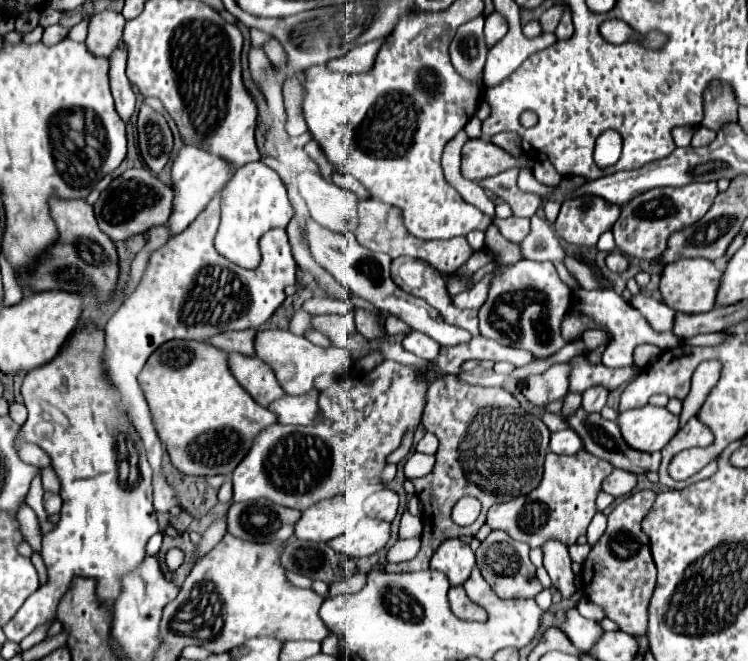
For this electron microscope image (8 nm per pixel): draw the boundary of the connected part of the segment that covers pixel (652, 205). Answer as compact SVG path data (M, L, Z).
M710 181L710 183L688 183L684 187L658 187L634 197L632 201L622 205L622 215L612 229L616 247L622 253L638 257L642 261L658 259L668 247L668 237L672 233L694 225L706 215L716 193L718 193L716 181Z

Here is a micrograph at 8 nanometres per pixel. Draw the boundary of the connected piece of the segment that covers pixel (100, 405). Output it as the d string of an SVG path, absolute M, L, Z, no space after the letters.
M86 321L82 329L76 329L64 343L58 357L32 369L22 381L28 421L22 427L20 437L36 443L48 453L52 469L60 479L60 497L64 505L56 529L46 533L42 539L42 559L48 569L48 583L32 593L20 611L4 625L7 639L16 643L30 635L38 625L56 619L60 597L66 593L72 577L76 575L94 577L98 581L96 593L100 601L112 607L120 595L120 577L136 569L146 555L146 541L158 533L156 511L152 505L152 469L146 459L144 443L140 443L140 435L136 435L136 429L128 423L128 419L124 419L124 411L120 411L120 403L116 403L116 391L112 391L112 387L108 387L108 379L104 379L100 359L104 359L104 329Z

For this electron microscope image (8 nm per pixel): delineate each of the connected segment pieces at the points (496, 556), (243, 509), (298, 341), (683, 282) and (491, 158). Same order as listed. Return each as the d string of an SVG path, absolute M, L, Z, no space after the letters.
M492 531L478 547L476 551L476 563L480 565L480 571L484 579L490 583L490 587L496 591L498 597L510 599L510 597L536 597L542 591L542 583L536 579L536 567L532 565L528 543L514 541L504 531Z
M268 499L252 503L232 503L228 509L228 533L238 539L268 543L276 539L290 539L292 527L300 519L300 511L280 507Z
M280 329L256 333L256 357L272 367L286 395L304 395L314 387L314 379L320 373L335 373L338 376L354 366L348 351L338 347L322 349L310 343L306 337L298 337L290 331L280 331Z
M680 259L676 263L668 263L660 277L660 293L662 301L682 313L706 313L714 307L716 291L720 287L722 271L708 259Z
M468 139L462 147L462 175L470 181L482 181L486 177L498 175L510 167L529 167L533 169L534 161L520 156L514 159L504 149L482 139Z

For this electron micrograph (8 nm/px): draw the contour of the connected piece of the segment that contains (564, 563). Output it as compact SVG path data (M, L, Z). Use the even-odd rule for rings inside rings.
M550 541L542 547L542 551L544 551L544 567L552 579L552 585L562 593L562 599L570 599L576 593L576 587L568 547L564 543Z

